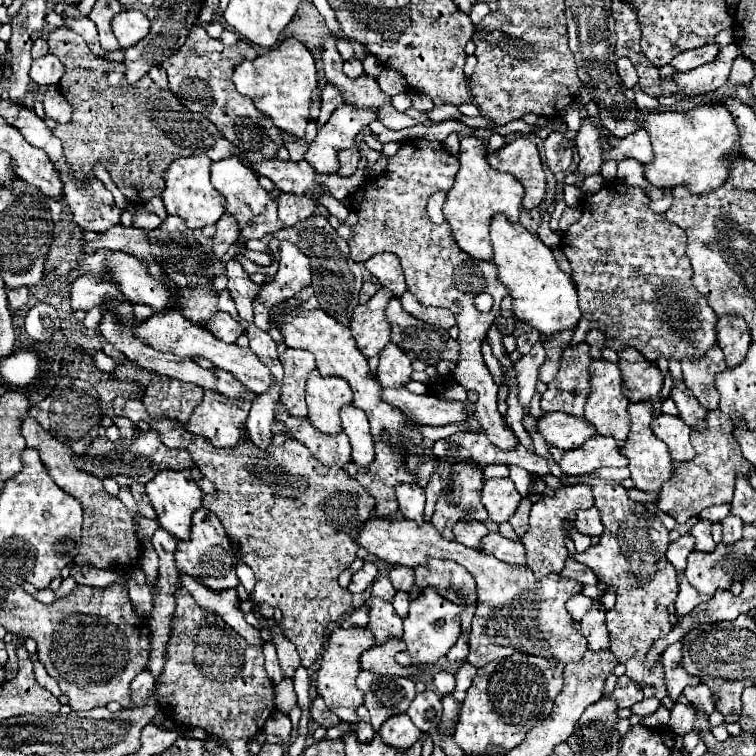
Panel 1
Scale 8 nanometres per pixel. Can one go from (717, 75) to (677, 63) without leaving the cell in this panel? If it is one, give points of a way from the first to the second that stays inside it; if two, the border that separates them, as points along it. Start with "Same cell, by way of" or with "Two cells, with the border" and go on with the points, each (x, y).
Two cells, with the border (676, 72), (689, 72), (701, 65), (714, 61), (720, 53), (720, 48)

